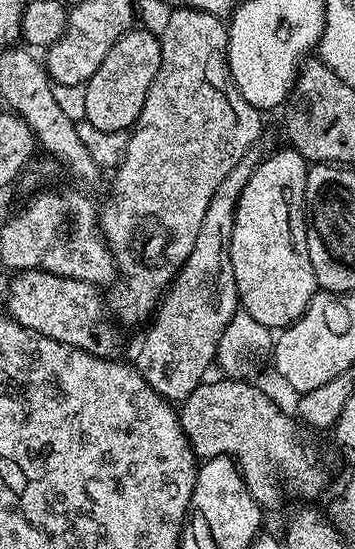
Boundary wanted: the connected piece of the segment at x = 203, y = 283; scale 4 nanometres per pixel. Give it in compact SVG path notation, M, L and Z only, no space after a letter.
M247 154L236 162L236 166L232 166L232 174L220 182L220 190L212 194L208 214L204 214L204 222L200 222L200 234L196 234L192 254L188 254L178 269L178 275L169 285L152 317L153 323L145 329L146 337L142 340L136 367L144 382L148 382L148 386L156 390L163 400L184 401L198 384L207 379L206 371L215 363L222 331L239 312L236 278L232 274L230 257L232 226L240 194L248 178L252 178L258 162L257 155Z

